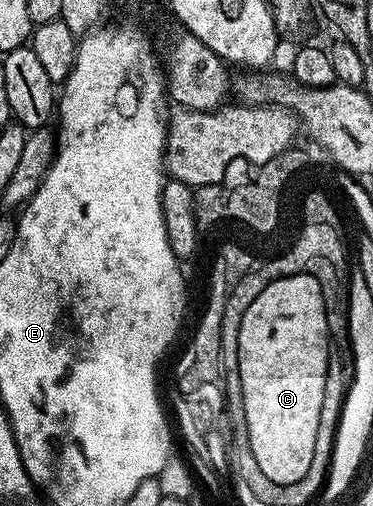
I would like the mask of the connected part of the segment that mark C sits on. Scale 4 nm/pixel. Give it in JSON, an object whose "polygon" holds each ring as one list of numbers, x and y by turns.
{"polygon":[[304,272,272,281,244,314,239,332,239,372,248,438,256,464,272,482,300,482,312,466,329,353,324,294,316,278]]}

